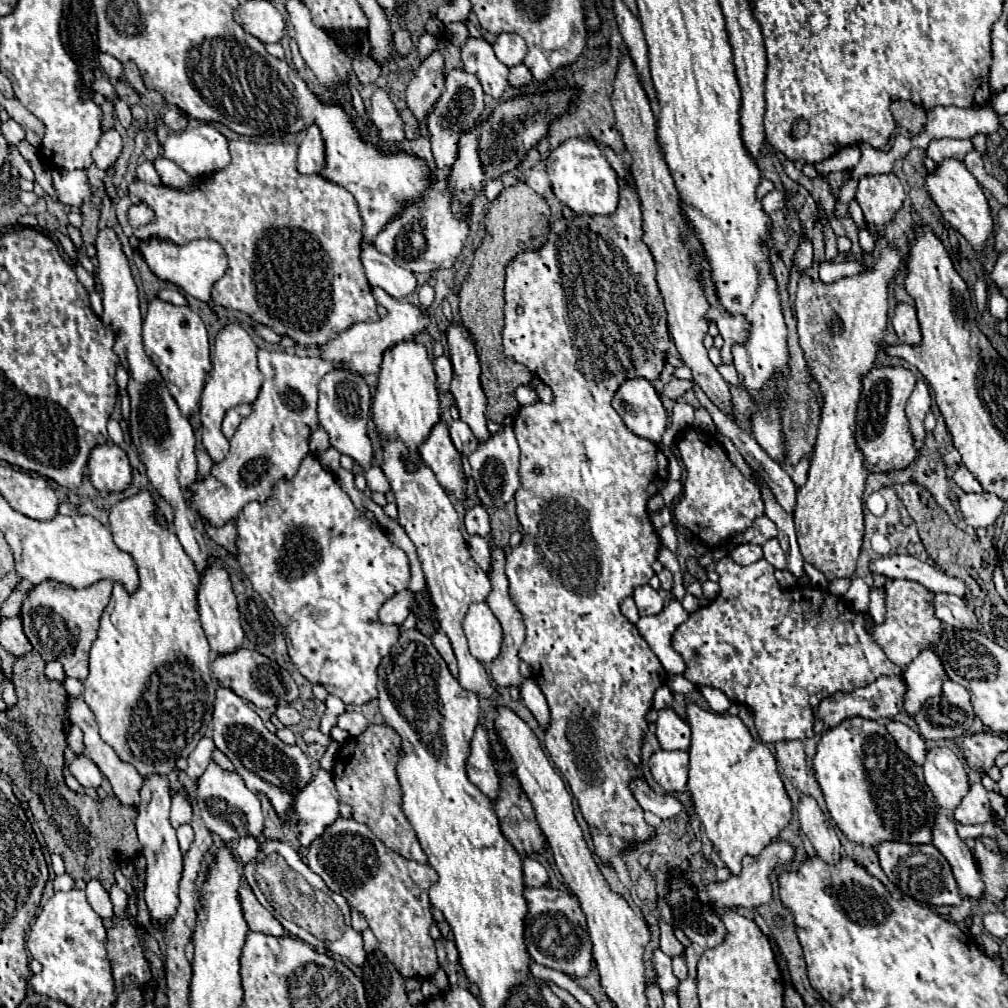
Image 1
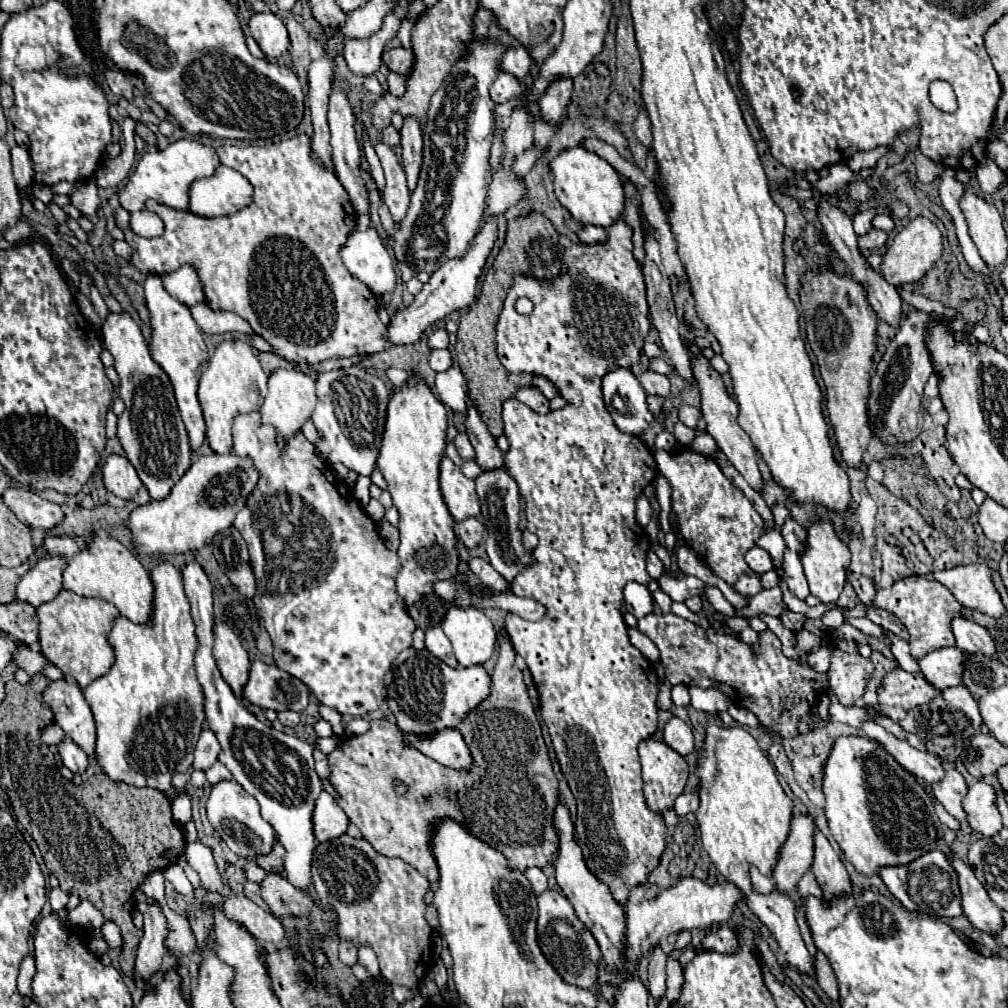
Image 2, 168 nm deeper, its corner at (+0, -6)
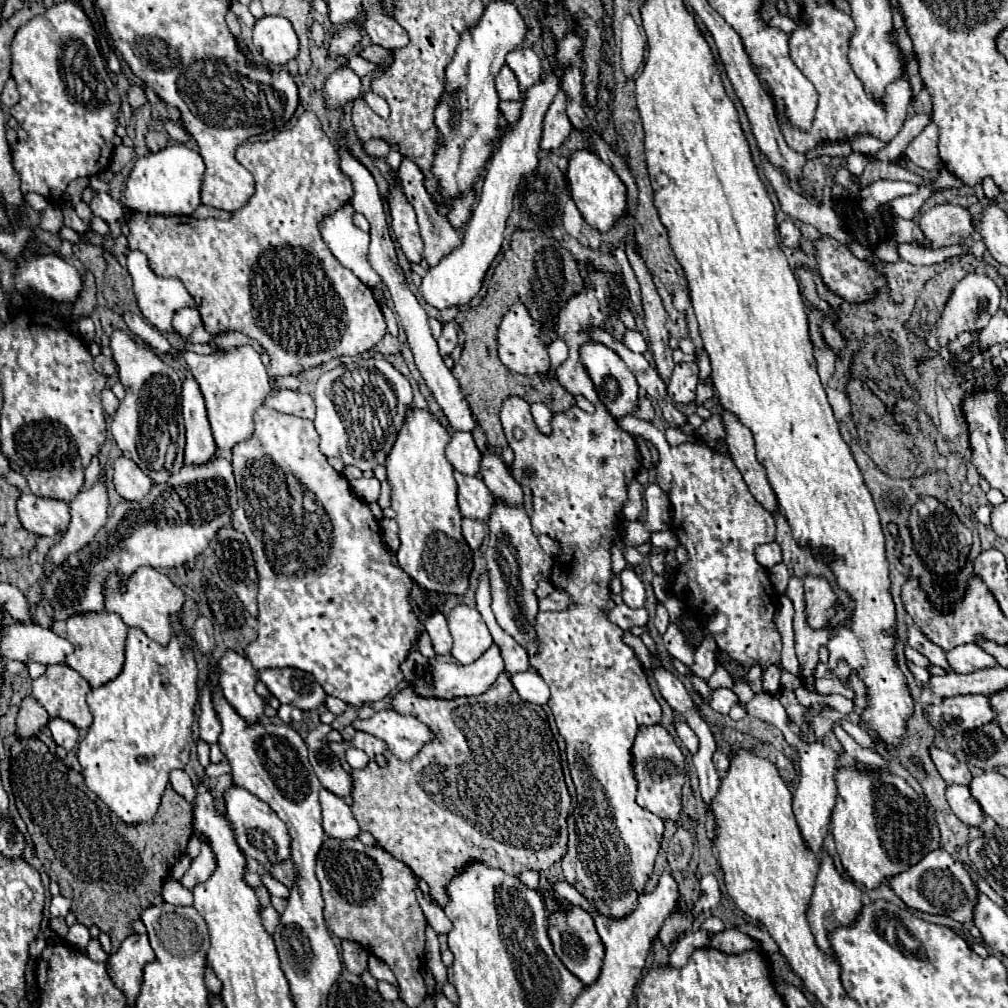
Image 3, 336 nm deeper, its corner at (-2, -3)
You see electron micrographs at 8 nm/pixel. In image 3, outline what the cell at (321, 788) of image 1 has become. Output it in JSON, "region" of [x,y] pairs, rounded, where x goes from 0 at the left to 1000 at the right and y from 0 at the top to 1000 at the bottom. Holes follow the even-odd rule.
{"region":[[[319,783],[317,799],[319,799],[319,818],[323,828],[343,834],[343,832],[353,832],[359,826],[355,814],[351,813],[347,801],[341,797],[339,791],[333,791],[331,787]]]}

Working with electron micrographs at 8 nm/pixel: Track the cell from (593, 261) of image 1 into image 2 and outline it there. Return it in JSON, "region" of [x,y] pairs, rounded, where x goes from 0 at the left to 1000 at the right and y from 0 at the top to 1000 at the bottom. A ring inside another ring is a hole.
{"region":[[[615,216],[613,220],[609,220],[603,228],[601,240],[593,240],[593,242],[567,242],[565,246],[560,248],[560,258],[558,258],[558,270],[548,276],[548,278],[536,278],[524,272],[510,272],[510,280],[508,286],[500,298],[500,308],[496,312],[494,323],[492,323],[492,343],[494,343],[494,355],[498,359],[498,363],[504,369],[524,369],[524,371],[532,371],[532,373],[540,373],[544,375],[552,385],[554,391],[563,399],[560,405],[552,407],[552,409],[544,409],[544,411],[532,411],[527,405],[518,401],[511,395],[504,396],[499,400],[498,415],[500,415],[500,431],[506,438],[504,448],[500,450],[500,462],[504,464],[504,468],[508,468],[508,474],[512,474],[514,482],[516,482],[516,492],[522,498],[522,524],[534,532],[534,542],[528,546],[528,556],[520,567],[516,567],[510,577],[508,577],[508,589],[518,591],[518,593],[528,593],[532,597],[538,597],[542,601],[542,609],[538,615],[534,617],[524,617],[518,615],[512,609],[502,609],[502,625],[504,631],[510,639],[510,645],[514,651],[518,651],[524,659],[524,665],[528,667],[532,685],[536,688],[536,708],[538,714],[544,720],[546,732],[548,732],[548,740],[556,758],[558,768],[563,774],[563,780],[571,792],[573,798],[573,812],[571,812],[571,833],[575,833],[575,841],[579,843],[579,853],[583,853],[583,861],[587,861],[587,865],[591,869],[595,869],[595,873],[599,873],[605,883],[607,889],[611,893],[615,893],[617,897],[623,891],[623,885],[629,879],[639,877],[639,873],[643,871],[643,865],[647,865],[647,861],[651,861],[659,839],[661,839],[661,819],[659,819],[659,812],[655,808],[651,808],[649,804],[643,802],[641,792],[639,792],[639,784],[637,784],[637,768],[635,768],[635,752],[633,752],[633,738],[637,734],[643,734],[649,726],[651,726],[651,690],[653,690],[653,669],[649,659],[637,651],[637,647],[627,641],[623,627],[621,627],[621,617],[617,613],[615,603],[619,601],[619,581],[623,577],[633,577],[633,579],[643,579],[647,573],[641,567],[641,548],[645,546],[645,534],[641,530],[641,526],[637,526],[637,522],[633,522],[631,518],[631,494],[637,490],[637,486],[647,480],[651,476],[651,456],[649,450],[645,448],[645,444],[633,435],[633,433],[623,433],[619,429],[615,429],[601,403],[599,403],[599,395],[597,395],[597,375],[611,367],[611,365],[633,365],[635,363],[635,351],[637,351],[637,343],[639,337],[647,325],[647,315],[645,315],[645,308],[643,308],[643,300],[641,300],[641,284],[639,284],[639,274],[637,274],[637,266],[635,260],[629,256],[629,240],[627,240],[627,232],[629,228]],[[522,294],[528,298],[530,308],[524,313],[518,313],[510,308],[510,300]]]}

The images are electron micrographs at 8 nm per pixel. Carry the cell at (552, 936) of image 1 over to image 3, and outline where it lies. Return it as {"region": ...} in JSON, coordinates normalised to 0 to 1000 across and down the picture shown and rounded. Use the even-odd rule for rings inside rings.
{"region":[[[562,896],[562,904],[556,904],[544,910],[544,928],[548,932],[552,947],[558,951],[563,963],[571,967],[579,977],[587,977],[593,971],[597,951],[599,951],[599,938],[591,926],[587,910],[579,902]]]}

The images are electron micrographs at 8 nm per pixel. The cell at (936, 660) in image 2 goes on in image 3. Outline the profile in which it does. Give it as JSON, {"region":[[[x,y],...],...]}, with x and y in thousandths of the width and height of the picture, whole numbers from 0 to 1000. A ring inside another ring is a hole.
{"region":[[[966,638],[946,642],[944,646],[938,648],[938,652],[940,652],[944,666],[948,666],[948,668],[964,668],[964,666],[970,666],[970,664],[990,662],[990,656]]]}

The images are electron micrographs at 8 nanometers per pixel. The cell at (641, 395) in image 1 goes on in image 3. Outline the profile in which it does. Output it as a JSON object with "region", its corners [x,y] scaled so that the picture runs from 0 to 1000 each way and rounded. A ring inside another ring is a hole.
{"region":[[[581,338],[575,344],[575,358],[577,358],[577,364],[581,366],[583,374],[587,376],[595,398],[605,406],[605,410],[609,414],[625,412],[625,410],[631,408],[631,404],[633,404],[633,380],[631,380],[631,374],[625,370],[621,360],[607,346],[603,346],[597,340],[591,340],[591,338]]]}

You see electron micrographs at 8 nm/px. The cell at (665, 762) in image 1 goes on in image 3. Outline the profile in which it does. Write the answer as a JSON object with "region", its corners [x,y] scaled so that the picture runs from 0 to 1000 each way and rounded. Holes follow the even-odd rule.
{"region":[[[657,719],[635,721],[627,739],[627,761],[629,771],[633,775],[633,791],[631,797],[655,813],[673,814],[675,813],[675,793],[679,779],[679,749],[671,739],[669,731]]]}

